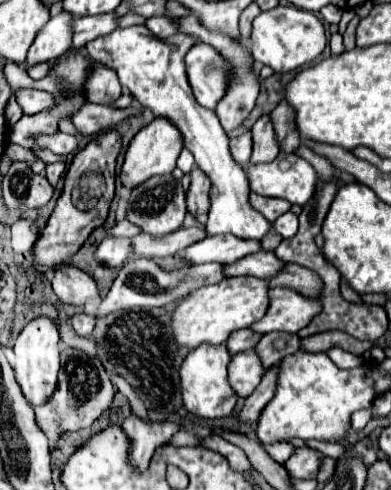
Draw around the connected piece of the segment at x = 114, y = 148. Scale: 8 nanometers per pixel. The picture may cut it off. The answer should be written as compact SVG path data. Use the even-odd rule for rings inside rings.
M109 130L105 134L99 134L93 142L89 142L81 152L75 154L65 176L65 188L45 230L41 232L41 238L35 244L35 266L39 270L49 270L61 262L69 262L89 238L89 234L95 228L103 226L115 194L115 164L119 150L119 132Z

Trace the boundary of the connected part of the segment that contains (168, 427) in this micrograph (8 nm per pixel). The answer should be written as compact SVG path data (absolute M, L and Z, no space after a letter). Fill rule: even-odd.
M133 412L123 420L121 426L133 442L133 450L129 452L129 462L139 472L143 472L149 466L149 460L151 460L155 448L161 446L163 442L171 440L171 436L181 430L181 424L141 420Z

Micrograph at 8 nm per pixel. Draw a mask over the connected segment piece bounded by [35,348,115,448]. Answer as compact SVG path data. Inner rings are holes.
M65 348L61 352L61 372L59 372L57 388L53 396L47 400L47 404L41 404L41 408L35 408L37 424L47 434L51 448L55 446L57 438L63 432L91 426L103 414L103 410L111 406L113 394L115 394L113 384L97 356L89 356L75 348Z

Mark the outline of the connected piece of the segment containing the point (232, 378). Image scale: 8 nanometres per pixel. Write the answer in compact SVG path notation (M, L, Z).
M255 350L235 354L229 364L229 384L241 398L249 396L257 388L263 374L265 368Z

